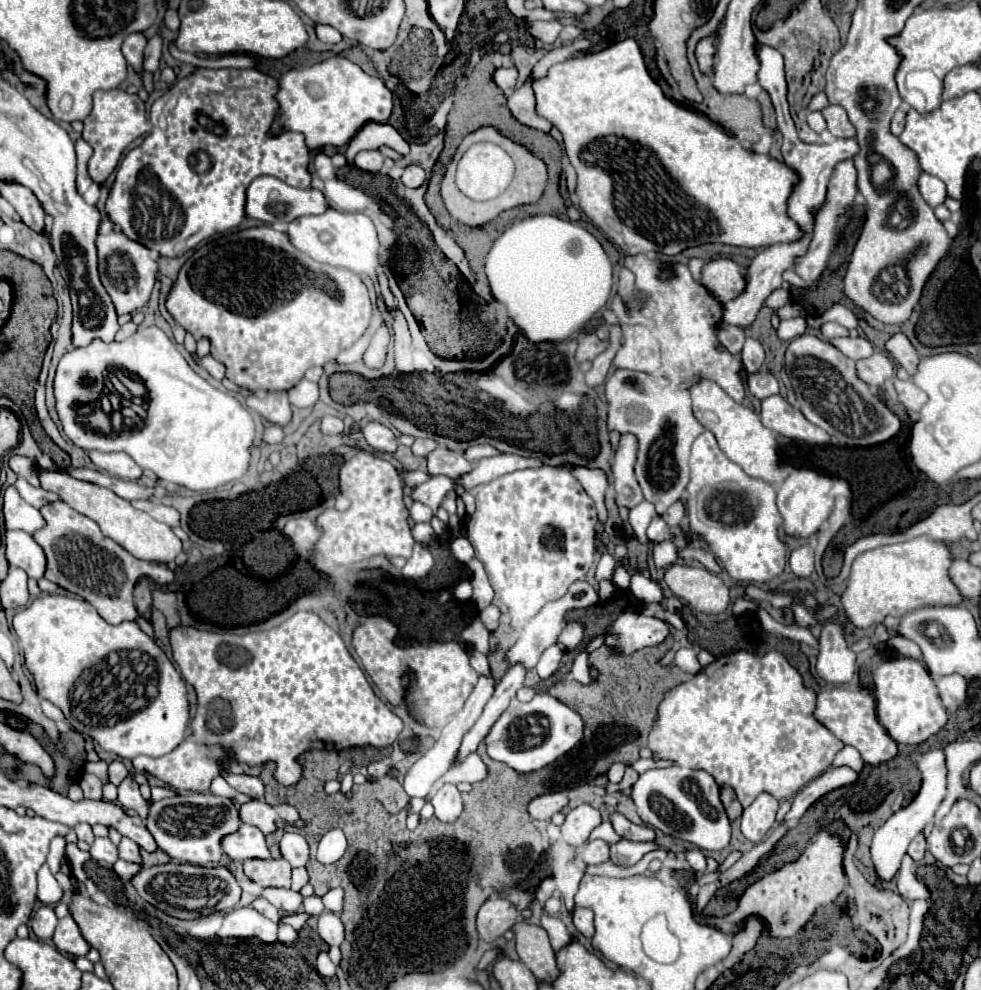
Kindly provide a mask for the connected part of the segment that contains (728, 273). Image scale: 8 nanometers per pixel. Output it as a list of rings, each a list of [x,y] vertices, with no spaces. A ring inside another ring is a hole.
[[[730,259],[708,261],[702,267],[700,283],[718,299],[718,303],[726,303],[726,301],[738,297],[746,285],[744,273],[740,275],[740,265],[736,265]]]

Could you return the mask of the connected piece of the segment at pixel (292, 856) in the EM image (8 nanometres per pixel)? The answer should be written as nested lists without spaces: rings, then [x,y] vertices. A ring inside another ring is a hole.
[[[286,831],[280,841],[280,853],[292,867],[302,867],[308,861],[308,843],[300,833]]]

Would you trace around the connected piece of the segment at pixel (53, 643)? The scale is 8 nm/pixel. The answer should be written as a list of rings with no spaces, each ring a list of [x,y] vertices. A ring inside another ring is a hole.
[[[40,595],[14,615],[12,627],[18,635],[24,651],[24,665],[34,677],[38,695],[58,705],[72,729],[92,737],[102,749],[122,759],[134,759],[138,755],[160,757],[184,741],[190,719],[186,683],[164,651],[136,623],[110,625],[80,597]]]

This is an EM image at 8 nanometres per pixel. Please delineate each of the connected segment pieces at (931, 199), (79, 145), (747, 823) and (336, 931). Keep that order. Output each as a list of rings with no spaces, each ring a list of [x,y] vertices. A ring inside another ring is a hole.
[[[922,173],[920,175],[920,179],[918,179],[918,189],[920,189],[920,193],[922,193],[922,197],[926,199],[926,203],[930,205],[930,207],[936,207],[936,205],[940,205],[940,203],[944,203],[944,199],[946,199],[946,185],[938,179],[938,177],[934,177],[934,175],[928,175],[928,173]]]
[[[76,141],[76,161],[88,163],[90,155],[92,155],[92,147],[86,141]]]
[[[760,793],[756,801],[744,809],[742,813],[742,833],[752,843],[758,843],[766,831],[774,825],[774,817],[778,811],[778,801],[770,793]]]
[[[322,913],[318,917],[318,933],[328,945],[342,945],[344,941],[344,925],[334,913]]]

